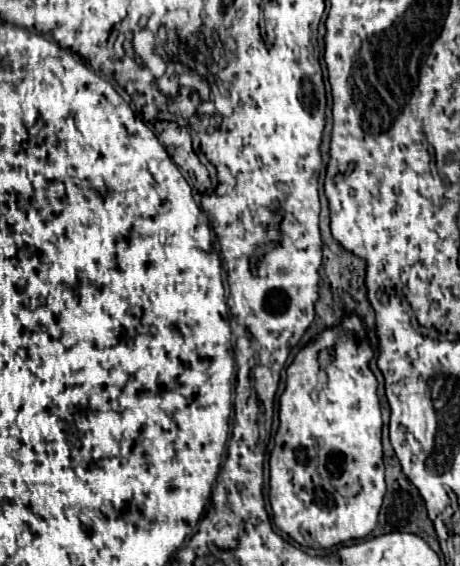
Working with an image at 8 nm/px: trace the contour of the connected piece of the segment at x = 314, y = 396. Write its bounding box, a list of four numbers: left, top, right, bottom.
[269,320,385,548]

